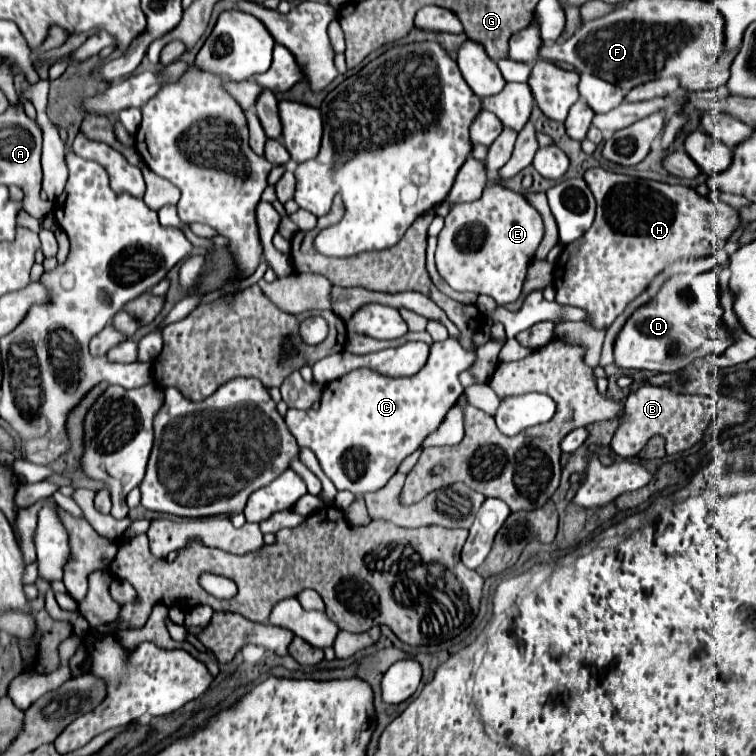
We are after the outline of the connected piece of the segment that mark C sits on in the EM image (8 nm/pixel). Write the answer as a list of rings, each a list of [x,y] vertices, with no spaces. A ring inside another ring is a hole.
[[[447,339],[443,343],[433,343],[427,365],[411,377],[383,377],[371,369],[359,369],[355,373],[347,373],[339,381],[331,381],[325,385],[319,409],[297,411],[289,409],[285,415],[287,427],[291,435],[297,439],[297,445],[309,447],[323,473],[331,479],[337,491],[351,491],[353,495],[365,495],[375,489],[381,489],[397,471],[401,461],[409,457],[419,445],[425,441],[427,435],[439,429],[447,411],[457,403],[459,395],[463,393],[463,385],[459,383],[459,373],[469,371],[477,363],[477,353],[467,351],[461,347],[457,339]]]

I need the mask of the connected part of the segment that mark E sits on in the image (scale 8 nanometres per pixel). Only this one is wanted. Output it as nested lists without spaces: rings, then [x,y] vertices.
[[[501,185],[485,187],[481,199],[473,203],[453,205],[449,215],[445,217],[445,227],[439,233],[439,243],[435,251],[435,263],[439,275],[455,289],[455,291],[471,291],[477,295],[489,295],[495,299],[499,307],[513,303],[519,299],[523,291],[523,283],[527,277],[527,269],[535,259],[537,247],[543,241],[543,219],[539,211],[521,195]]]

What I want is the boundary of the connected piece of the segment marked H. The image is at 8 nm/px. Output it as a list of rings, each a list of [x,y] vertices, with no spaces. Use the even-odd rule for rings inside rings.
[[[601,167],[587,169],[583,177],[597,201],[597,217],[583,241],[565,245],[553,271],[553,287],[557,291],[555,301],[561,305],[581,307],[591,319],[589,323],[597,329],[607,329],[625,307],[639,297],[651,281],[675,261],[703,259],[723,249],[729,237],[739,227],[739,213],[733,207],[723,207],[723,213],[709,197],[697,195],[693,189],[683,185],[667,185],[659,181],[645,181],[629,175],[605,171]]]

